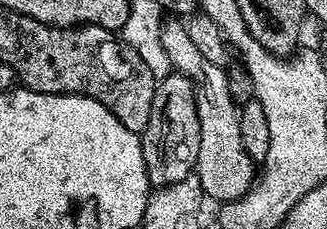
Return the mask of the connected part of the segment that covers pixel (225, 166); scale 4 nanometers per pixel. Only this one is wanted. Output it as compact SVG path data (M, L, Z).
M168 19L162 25L161 40L165 52L171 56L174 71L189 77L191 85L195 87L197 118L201 122L201 146L197 150L194 175L199 177L204 197L223 200L219 202L242 200L256 183L257 164L241 142L240 105L230 94L228 73L213 66L213 62L197 51L197 46L187 33L186 23L178 19Z

